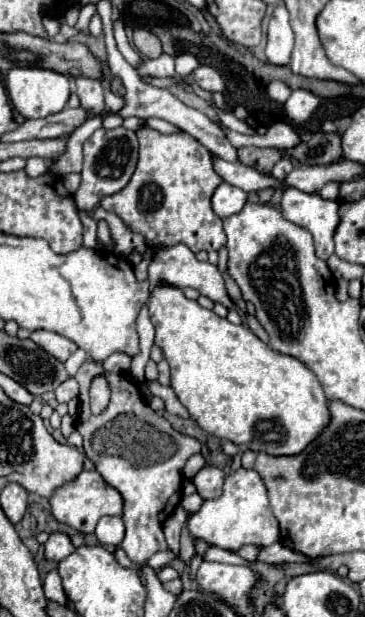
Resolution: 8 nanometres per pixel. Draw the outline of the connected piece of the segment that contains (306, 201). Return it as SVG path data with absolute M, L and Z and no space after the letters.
M287 188L283 192L281 214L289 222L307 228L313 234L315 252L319 258L327 260L333 254L333 232L341 220L337 200L325 200L321 196L305 194L297 188Z

